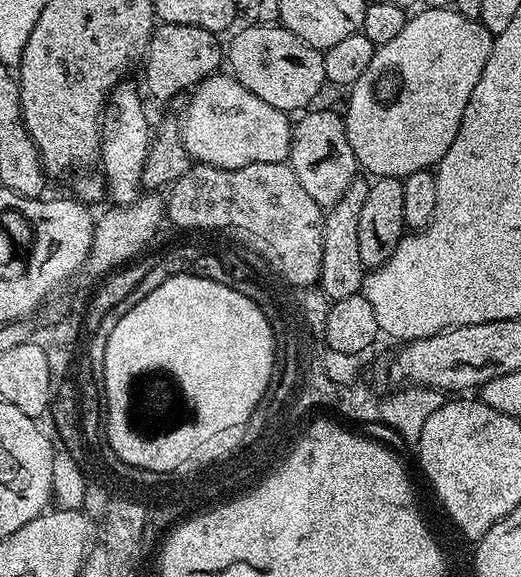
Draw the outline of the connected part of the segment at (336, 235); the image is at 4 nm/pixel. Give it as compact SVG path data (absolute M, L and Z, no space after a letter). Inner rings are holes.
M357 178L350 186L346 186L346 194L334 202L334 206L324 214L324 229L322 230L322 270L318 288L329 296L329 301L335 302L342 298L357 295L364 287L366 269L358 251L358 221L362 215L362 205L366 202L369 181Z

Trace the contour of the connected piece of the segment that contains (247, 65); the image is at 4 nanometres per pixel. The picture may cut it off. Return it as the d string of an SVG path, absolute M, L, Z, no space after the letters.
M248 24L241 32L231 33L232 41L226 44L226 64L229 64L231 75L241 83L251 94L256 94L262 101L287 114L294 113L295 108L304 110L323 88L326 88L324 78L324 54L321 49L302 42L289 28L271 24Z

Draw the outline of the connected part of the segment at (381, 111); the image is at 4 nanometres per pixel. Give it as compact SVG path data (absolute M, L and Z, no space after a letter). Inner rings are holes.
M452 6L448 8L425 7L423 11L417 16L409 15L406 26L402 26L398 38L377 47L374 58L370 58L370 66L366 66L366 74L362 74L362 78L358 78L358 82L351 85L350 88L352 97L348 100L348 112L343 113L346 138L350 138L350 150L354 150L357 165L363 171L365 168L369 172L367 175L372 178L382 176L403 178L415 172L427 172L435 169L436 165L440 163L440 159L446 154L446 150L450 150L450 146L454 142L454 134L458 134L458 126L462 126L462 114L466 114L466 102L470 102L470 94L474 94L474 86L478 86L478 78L482 78L482 70L486 70L486 58L490 58L494 34L490 30L486 30L486 26L481 20L466 18L466 14L456 11Z

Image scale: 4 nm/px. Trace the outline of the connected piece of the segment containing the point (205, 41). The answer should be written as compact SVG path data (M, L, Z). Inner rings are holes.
M161 23L152 33L148 55L142 64L149 90L160 100L172 100L179 92L196 88L221 67L222 44L216 40L219 40L217 33L202 26Z

